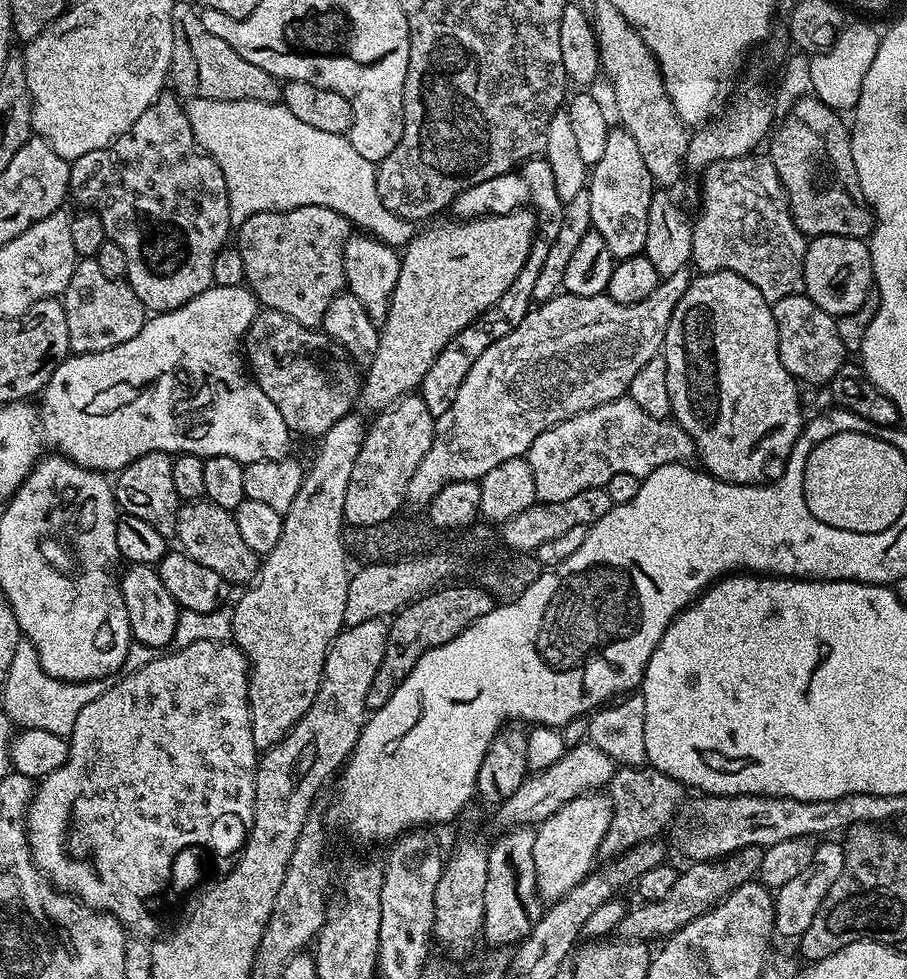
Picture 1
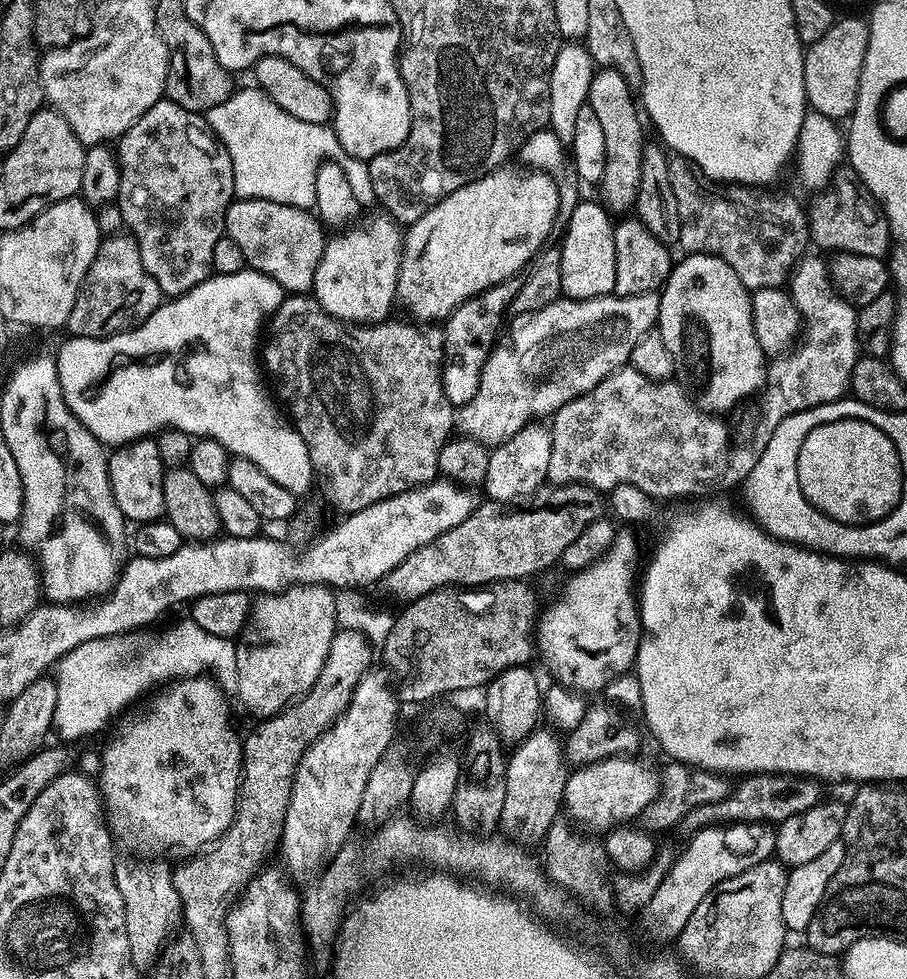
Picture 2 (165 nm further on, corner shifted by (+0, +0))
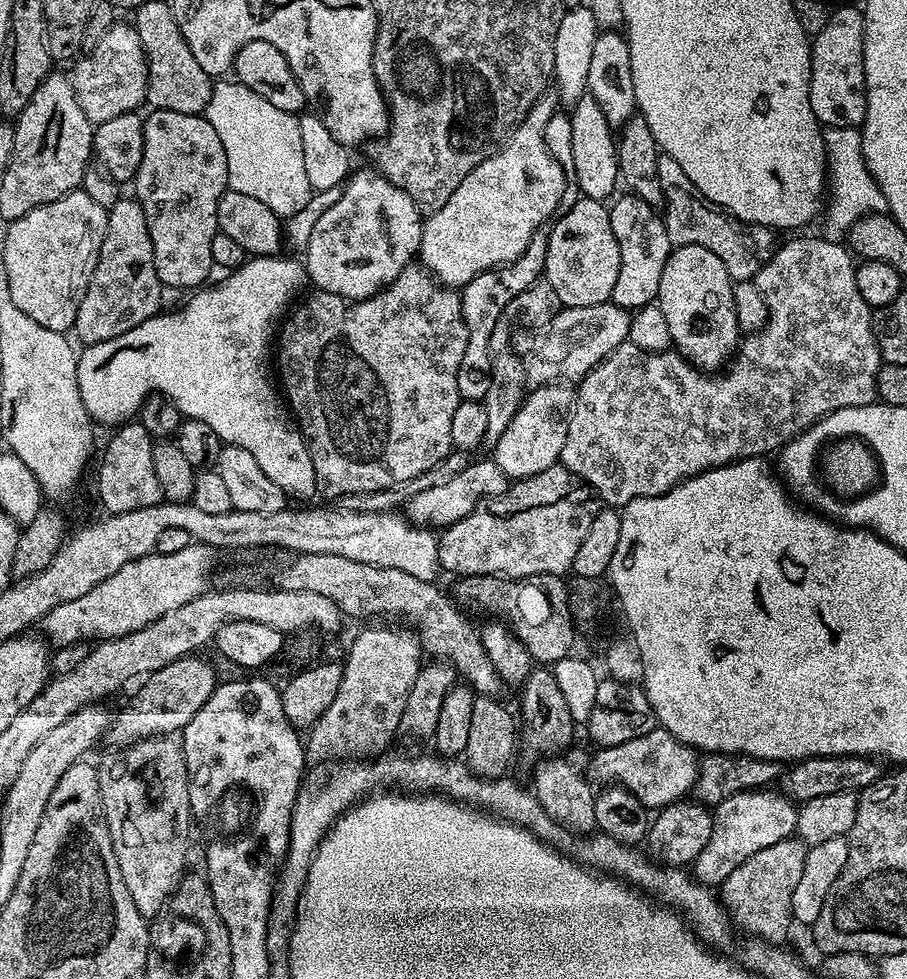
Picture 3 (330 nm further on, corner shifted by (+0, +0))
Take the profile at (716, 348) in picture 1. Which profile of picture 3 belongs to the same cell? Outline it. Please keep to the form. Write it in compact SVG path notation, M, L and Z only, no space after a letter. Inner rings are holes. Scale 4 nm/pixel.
M706 246L673 247L666 270L662 270L662 282L658 282L656 300L666 317L672 348L708 374L725 367L742 339L734 314L733 283L726 266L722 266L722 258L706 250Z

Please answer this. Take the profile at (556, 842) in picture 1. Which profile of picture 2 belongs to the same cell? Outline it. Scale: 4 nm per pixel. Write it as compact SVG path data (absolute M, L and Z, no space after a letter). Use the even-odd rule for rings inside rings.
M625 755L611 756L569 771L563 811L569 812L582 827L599 834L607 833L625 822L635 821L660 788L657 773L655 776L646 765L638 761Z

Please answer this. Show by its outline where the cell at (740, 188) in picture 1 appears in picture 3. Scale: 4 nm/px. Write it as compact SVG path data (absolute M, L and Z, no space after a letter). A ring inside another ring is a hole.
M660 155L658 158L658 178L662 182L664 206L662 215L666 234L675 247L706 246L718 258L722 258L722 266L726 266L726 274L732 281L750 280L758 275L762 266L776 252L778 247L777 233L761 224L746 224L735 216L728 215L723 208L712 204L686 178L686 170L674 162L674 158Z

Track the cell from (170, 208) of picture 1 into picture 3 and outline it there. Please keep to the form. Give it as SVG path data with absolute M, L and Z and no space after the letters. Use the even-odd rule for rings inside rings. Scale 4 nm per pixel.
M152 108L149 113L143 117L144 145L141 164L134 177L134 198L142 206L142 214L146 214L150 242L154 246L154 270L158 270L161 285L165 289L196 290L214 272L210 245L218 231L218 202L222 194L229 191L226 150L222 147L222 138L218 138L218 130L210 126L207 115L178 114L178 110L161 108Z

